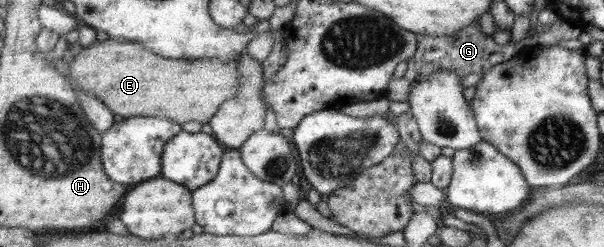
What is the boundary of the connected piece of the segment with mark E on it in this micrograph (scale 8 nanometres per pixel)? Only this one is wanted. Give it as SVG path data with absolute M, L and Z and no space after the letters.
M107 39L105 42L98 41L89 48L81 50L75 55L75 60L69 66L69 80L73 88L87 88L101 96L109 108L113 108L115 114L121 114L125 118L131 116L157 116L157 118L169 118L173 122L183 124L197 120L203 124L208 123L218 108L240 91L238 77L238 64L240 56L233 60L223 59L199 59L199 60L165 60L159 54L153 54L151 50L145 50L141 44L115 39Z

